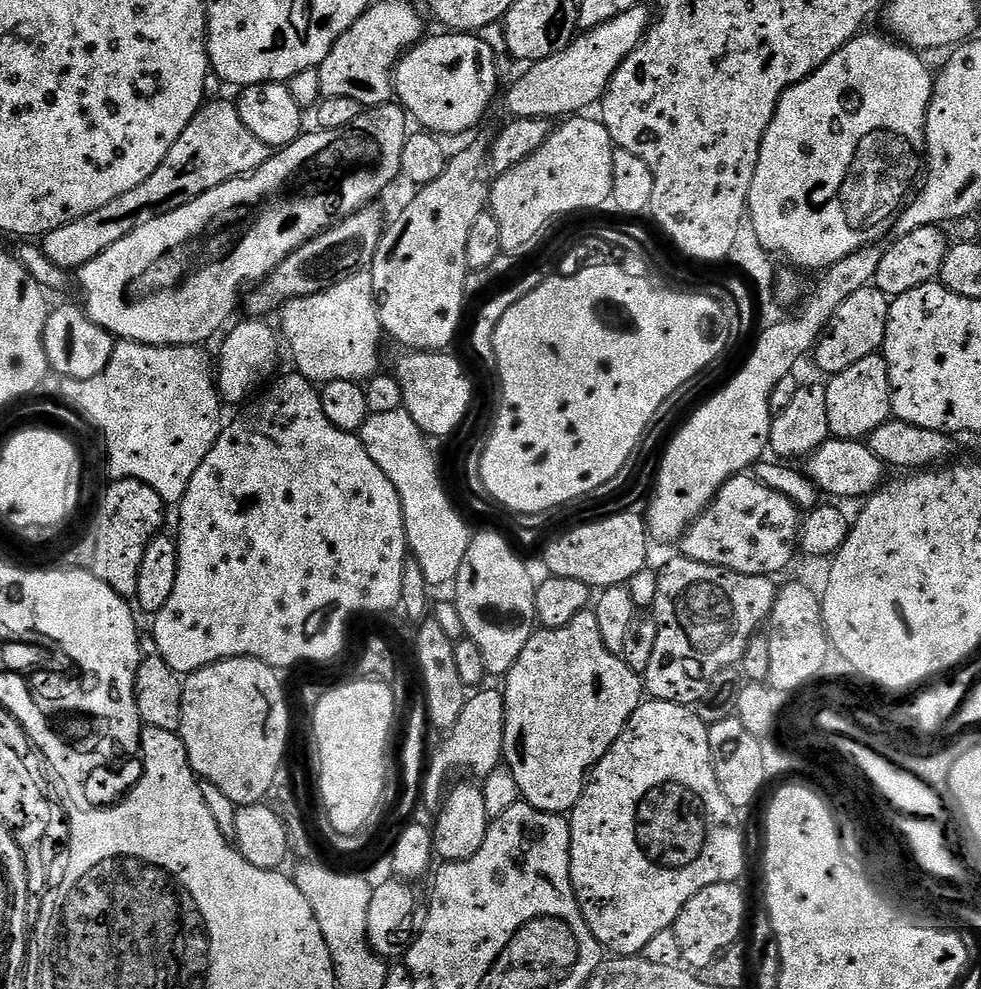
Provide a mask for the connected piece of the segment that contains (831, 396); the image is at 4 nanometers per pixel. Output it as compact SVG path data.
M883 355L862 358L850 370L831 377L826 384L826 422L829 433L837 440L863 441L878 426L888 423L892 416L892 387L890 370Z

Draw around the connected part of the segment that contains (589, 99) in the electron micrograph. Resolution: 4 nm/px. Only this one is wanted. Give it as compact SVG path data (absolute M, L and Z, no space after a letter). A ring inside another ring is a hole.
M641 6L626 10L626 14L618 14L618 18L602 22L602 26L581 31L572 44L566 46L566 50L545 60L535 61L525 76L517 75L511 81L513 84L504 96L504 104L509 112L507 115L551 121L552 116L568 118L588 110L584 108L592 103L593 107L603 97L618 66L622 66L625 58L644 41L650 27L650 12L648 16L646 8Z

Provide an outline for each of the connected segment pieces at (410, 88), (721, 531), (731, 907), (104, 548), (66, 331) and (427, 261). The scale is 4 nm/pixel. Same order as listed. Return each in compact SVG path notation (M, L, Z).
M449 31L448 36L432 36L412 45L400 58L394 73L394 96L401 108L416 120L421 129L444 136L460 136L468 132L488 112L496 96L497 53L493 45L479 34L465 34Z
M741 474L730 478L718 489L711 506L684 533L678 548L694 562L725 568L728 572L738 574L775 577L776 572L782 571L795 556L798 556L801 523L802 513L794 506L794 502L790 502L790 498L778 494L778 490L770 490L770 486L758 482L755 475Z
M739 883L706 886L706 890L698 890L698 894L694 894L694 898L690 898L690 902L686 902L678 914L670 932L676 935L680 956L689 969L699 970L710 966L714 958L727 952L739 941L736 939L743 934L744 919L748 916L748 900L740 887Z
M112 480L109 485L96 512L96 545L90 570L99 580L106 582L110 590L122 597L132 598L138 590L142 554L146 554L146 546L150 546L154 537L161 535L166 505L158 493L146 486L146 482Z
M62 304L58 308L53 307L48 313L46 330L43 331L43 346L49 369L63 379L85 381L86 378L94 378L110 362L115 345L115 337L89 319L79 305Z
M486 139L476 140L469 148L461 150L457 156L453 155L449 159L446 170L442 170L442 175L434 178L434 182L423 185L419 189L420 192L408 205L404 208L404 213L397 218L396 221L389 223L384 230L384 236L380 240L378 250L374 254L370 265L370 275L372 277L372 285L374 286L374 294L376 295L376 309L380 311L380 327L383 335L388 336L392 340L397 340L404 347L404 350L413 352L438 352L447 349L447 344L456 336L456 331L460 328L460 319L464 316L464 287L468 284L468 276L470 277L470 269L466 262L466 242L470 238L470 226L474 226L478 214L482 214L490 204L490 185L494 179L494 173L490 167L490 144Z

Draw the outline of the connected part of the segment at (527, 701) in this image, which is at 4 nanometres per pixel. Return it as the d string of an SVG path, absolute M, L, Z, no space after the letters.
M592 610L578 614L574 622L561 628L533 632L526 650L518 654L518 662L503 677L502 691L506 706L503 763L514 774L523 803L557 814L568 814L575 808L592 769L614 746L646 696L641 673L630 670L621 657L606 650Z

